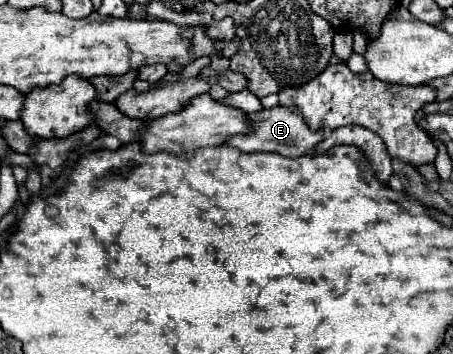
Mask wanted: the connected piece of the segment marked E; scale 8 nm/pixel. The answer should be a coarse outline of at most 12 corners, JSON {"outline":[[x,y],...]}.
{"outline":[[294,106],[250,114],[254,134],[234,136],[244,152],[298,158],[324,138]]}

